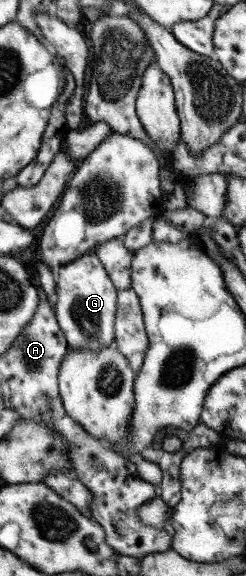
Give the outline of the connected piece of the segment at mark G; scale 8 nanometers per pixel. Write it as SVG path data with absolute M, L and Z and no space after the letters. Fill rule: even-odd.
M93 252L62 264L54 271L56 299L52 304L57 325L67 347L97 351L114 342L116 292L105 269Z

